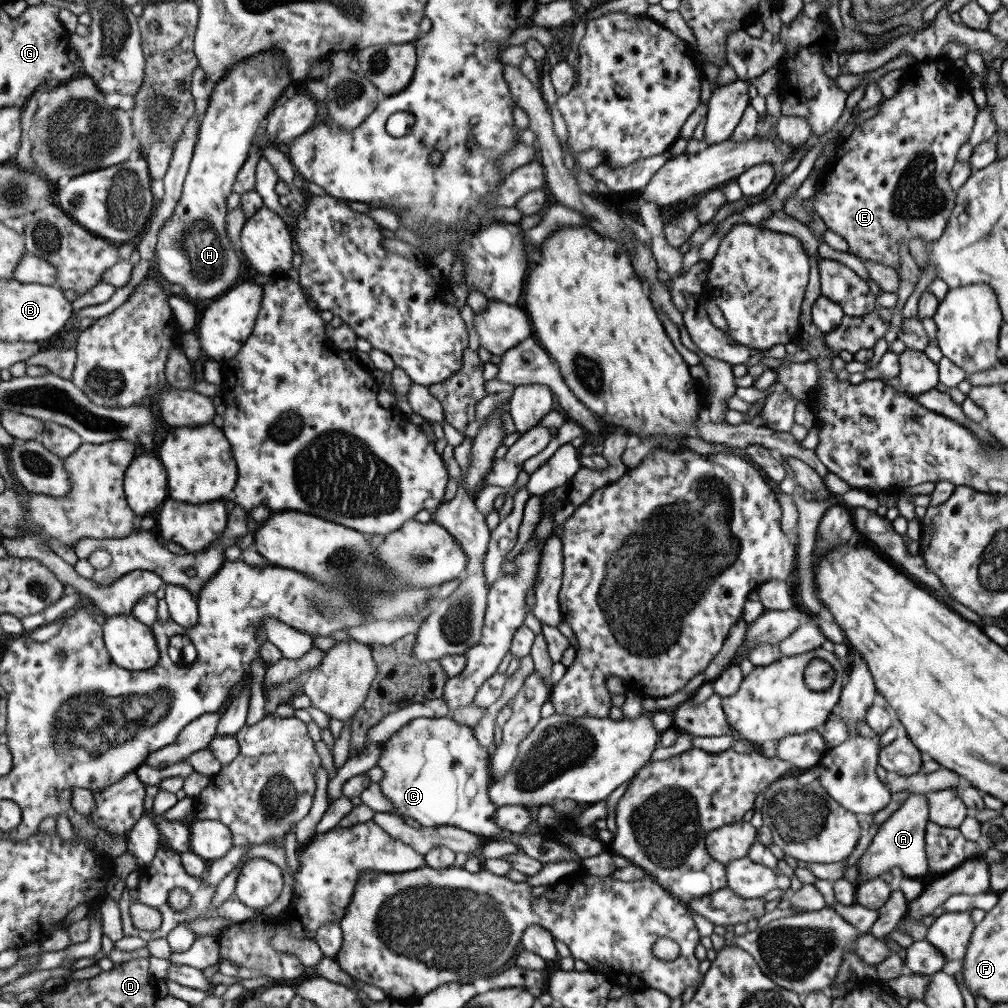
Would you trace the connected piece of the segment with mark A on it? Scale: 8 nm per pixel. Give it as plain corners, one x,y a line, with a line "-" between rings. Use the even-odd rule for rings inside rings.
910,793
901,807
883,822
872,839
861,845
862,854
856,861
858,878
873,880
883,872
897,867
905,877
918,878
928,872
928,862
924,851
924,828
928,822
928,806
923,794

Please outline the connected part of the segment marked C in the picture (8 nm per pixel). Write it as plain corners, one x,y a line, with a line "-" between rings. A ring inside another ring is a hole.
449,716
442,718
413,718
407,724
402,725
397,732
383,741
381,754
377,758
376,766
383,772
383,777
378,782
381,794
391,802
395,815
412,818
421,827
434,828
439,826
453,826
483,837
491,837
492,840
508,837
511,844
518,847
527,856
539,862
577,861
581,862
574,851
568,846
542,837
539,832
534,835
525,833
510,833
499,830
495,826
495,808
488,795
491,783
490,776
490,749
481,748
473,737
473,731
463,724
457,724
450,720

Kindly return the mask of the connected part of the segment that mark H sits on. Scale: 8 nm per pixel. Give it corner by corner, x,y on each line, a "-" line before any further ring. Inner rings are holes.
271,49
270,51
263,51
256,54
254,57
248,58
244,63
235,65
223,77
223,80
214,88
214,91
209,96
209,105
204,114
204,119
201,122
201,130
194,150
194,157
190,164
190,172
186,176
183,195
181,195
181,200
179,200
177,204
177,209
175,209
173,217
167,221
167,224
163,225
163,229
161,229
161,233
159,233
159,241
157,241
155,256
159,278
163,278
166,282
171,283
171,286
175,286
175,290
183,290
183,294
186,294
189,298
199,298
199,302
214,303
217,299
223,298
223,295
227,294
227,291
231,290
233,284
235,284
235,280
237,280
239,274
241,274
241,260
239,260
239,256
235,254
235,248
233,248
229,232
227,231
227,216
229,214
229,210
227,210
227,198
234,193
234,186
238,181
238,174
241,172
248,158
250,158
251,147
255,140
253,136
258,133
259,126
261,126
261,120
267,116
267,112
270,112
270,110
274,108
273,104
281,98
281,94
287,90
287,86
291,86
292,84
299,85
292,78
290,66
288,65
288,60
284,52
281,49

